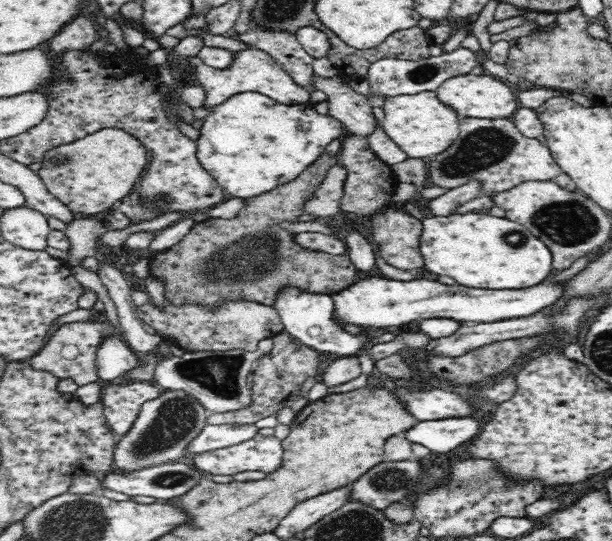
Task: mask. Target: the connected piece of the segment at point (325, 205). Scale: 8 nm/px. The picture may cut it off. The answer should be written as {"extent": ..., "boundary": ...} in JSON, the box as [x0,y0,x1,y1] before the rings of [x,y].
{"extent":[304,158,346,217],"boundary":[[[340,158],[337,163],[327,171],[325,179],[322,184],[317,188],[317,191],[312,195],[311,200],[307,200],[304,205],[304,213],[313,215],[313,217],[331,217],[340,211],[340,199],[343,197],[343,186],[346,178],[345,168],[340,163]]]}

